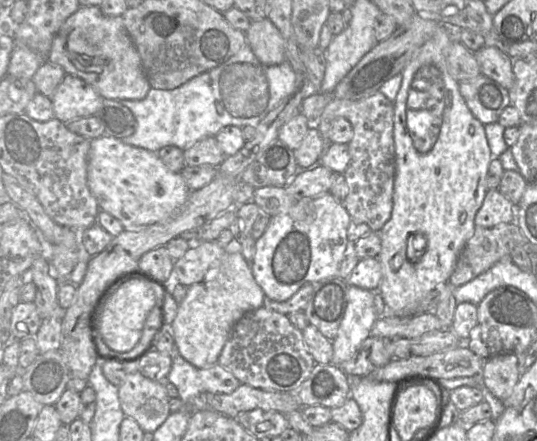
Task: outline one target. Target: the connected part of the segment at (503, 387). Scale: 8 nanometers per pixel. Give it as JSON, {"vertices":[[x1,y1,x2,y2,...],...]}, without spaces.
{"vertices":[[502,353,484,360,480,375,488,390,504,402,511,396,520,378,517,355]]}

